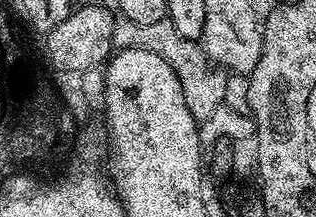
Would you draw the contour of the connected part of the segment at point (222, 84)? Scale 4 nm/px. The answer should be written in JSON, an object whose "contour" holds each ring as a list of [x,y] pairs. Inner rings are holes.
{"contour":[[[121,20],[116,26],[112,36],[113,50],[121,49],[145,49],[154,51],[174,67],[174,75],[178,75],[178,83],[182,83],[182,95],[186,98],[186,107],[190,107],[190,115],[198,123],[203,123],[218,111],[220,105],[225,104],[228,93],[229,74],[225,70],[215,66],[204,54],[204,46],[200,41],[191,41],[178,33],[174,23],[168,20],[158,23],[134,23]]]}

